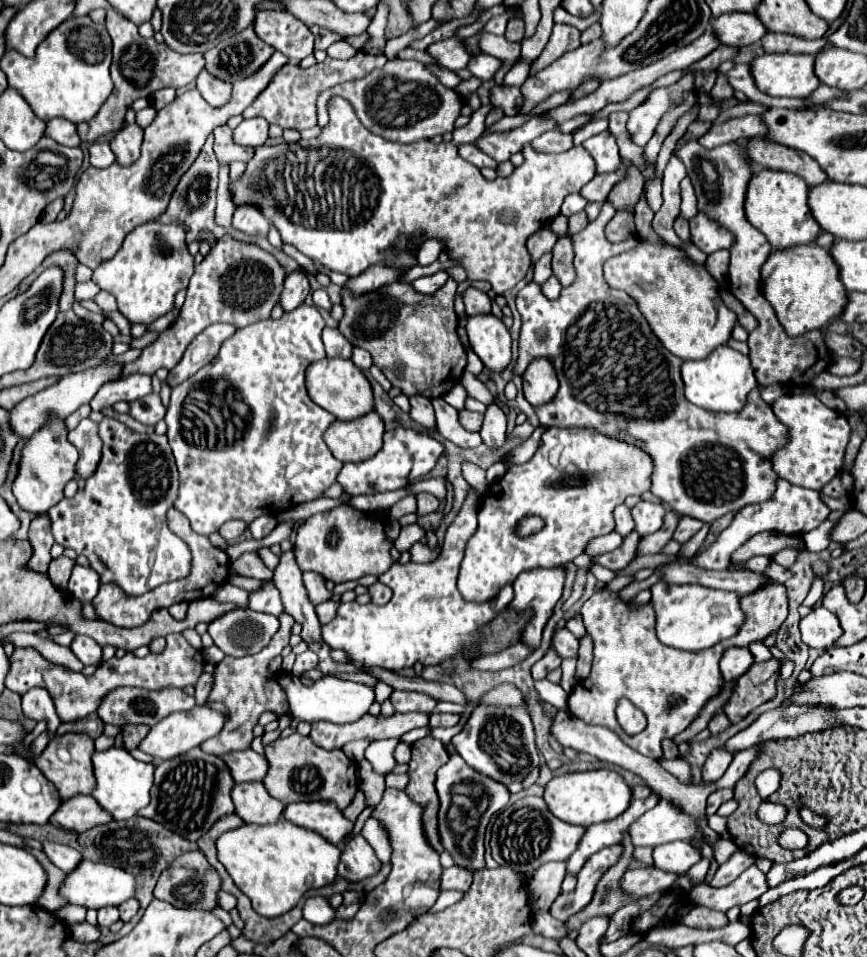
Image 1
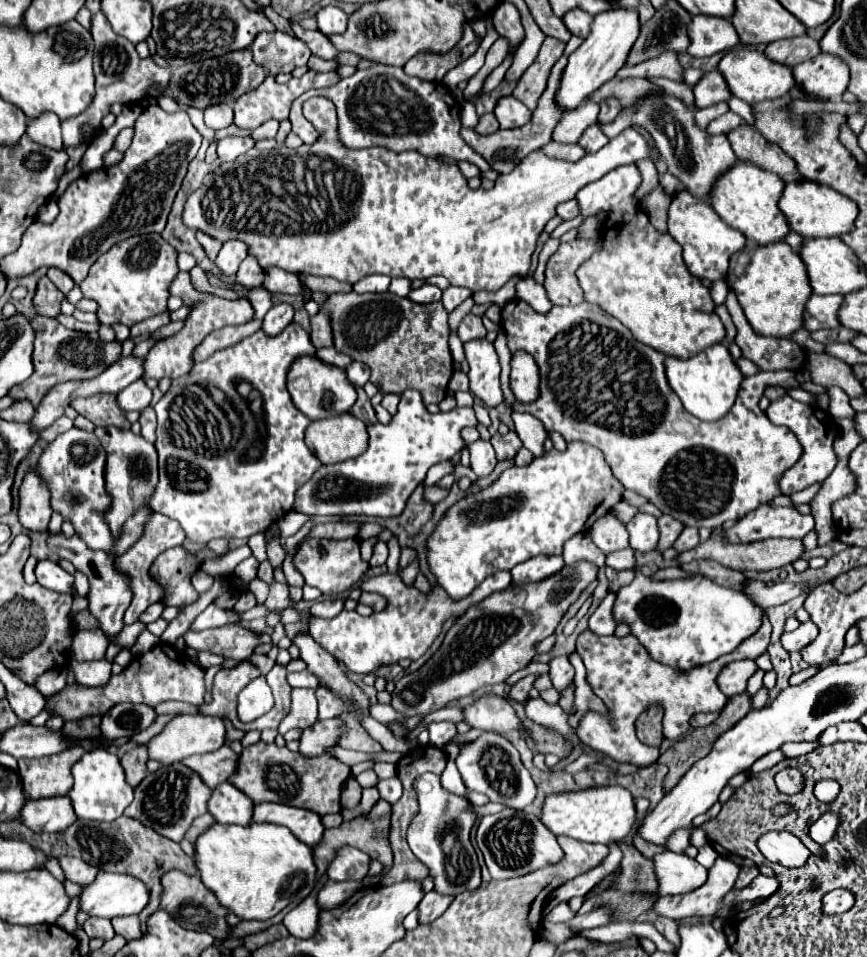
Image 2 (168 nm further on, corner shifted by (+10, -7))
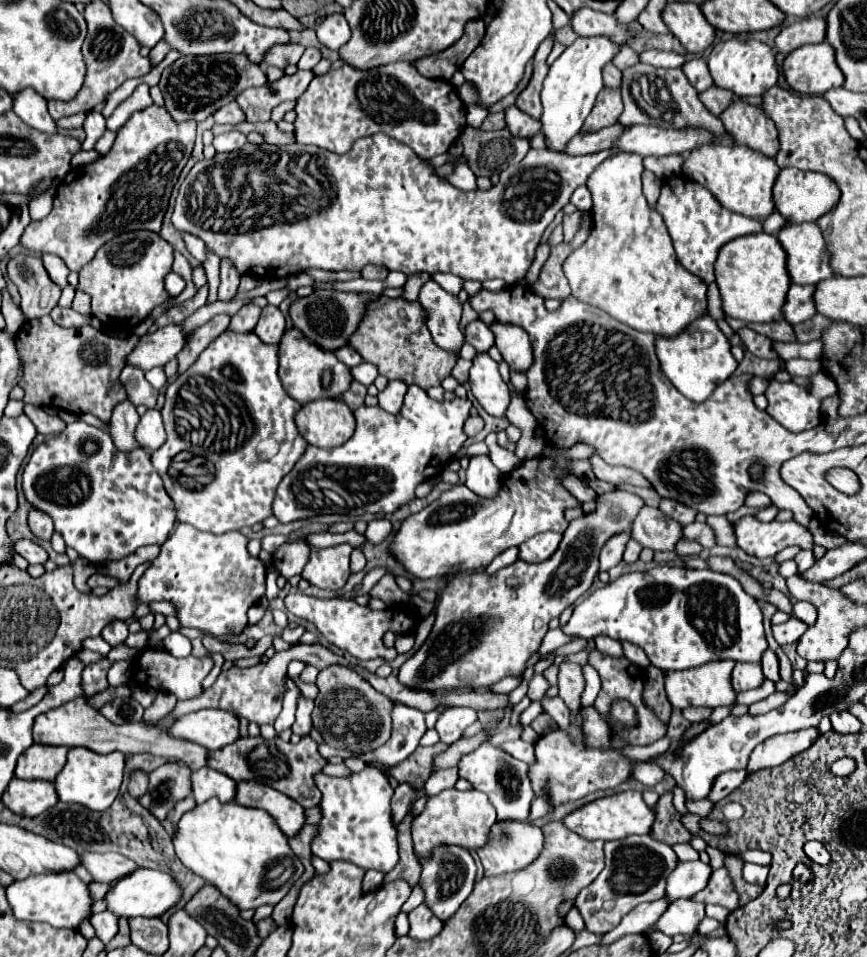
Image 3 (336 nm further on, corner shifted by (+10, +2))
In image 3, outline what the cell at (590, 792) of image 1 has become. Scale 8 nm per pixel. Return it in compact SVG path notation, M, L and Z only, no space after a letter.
M623 791L611 797L597 799L593 803L583 805L579 811L569 813L563 823L579 833L585 839L603 839L603 841L615 841L625 839L629 835L647 835L651 831L651 825L655 821L655 811L645 805L639 791Z

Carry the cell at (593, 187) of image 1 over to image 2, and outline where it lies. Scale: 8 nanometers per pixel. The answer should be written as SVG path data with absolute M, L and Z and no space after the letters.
M625 164L607 172L603 178L583 186L577 192L575 198L583 214L597 214L599 210L607 212L607 220L603 224L605 246L579 266L577 278L585 292L585 300L591 304L599 304L605 312L621 320L631 330L631 334L635 334L637 340L655 348L657 352L663 352L665 356L691 358L699 354L699 350L705 350L711 344L723 342L725 326L719 320L719 316L713 312L715 302L709 296L709 288L697 276L689 274L681 258L681 246L673 240L673 236L659 234L651 226L645 212L641 212L641 208L633 200L633 192L637 190L639 182L641 182L641 174L637 166Z

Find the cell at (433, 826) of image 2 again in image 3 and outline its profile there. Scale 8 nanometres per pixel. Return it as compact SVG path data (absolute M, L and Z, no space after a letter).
M441 845L433 851L433 857L429 861L421 861L423 873L421 873L421 889L425 893L425 905L433 911L435 917L439 917L443 923L457 913L461 903L469 897L473 883L475 883L475 863L467 849L457 845Z

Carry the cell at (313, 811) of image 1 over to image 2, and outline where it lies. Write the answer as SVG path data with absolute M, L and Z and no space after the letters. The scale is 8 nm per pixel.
M273 802L257 804L253 810L253 822L269 822L285 826L295 834L295 838L299 838L303 844L311 848L317 846L317 842L321 842L321 834L325 832L321 816L313 814L313 810L301 810Z

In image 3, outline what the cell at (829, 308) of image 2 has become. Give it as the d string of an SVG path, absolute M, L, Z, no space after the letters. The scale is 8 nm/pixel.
M791 285L783 305L783 319L795 325L813 317L817 313L813 303L813 293L815 293L815 285Z

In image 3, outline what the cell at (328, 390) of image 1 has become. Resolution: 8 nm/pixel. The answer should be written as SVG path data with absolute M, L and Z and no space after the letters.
M295 327L287 329L279 343L279 379L285 391L301 405L325 397L337 399L341 397L341 393L345 393L345 389L349 389L349 383L353 381L351 371L341 361L337 361L337 357L331 351L311 343Z

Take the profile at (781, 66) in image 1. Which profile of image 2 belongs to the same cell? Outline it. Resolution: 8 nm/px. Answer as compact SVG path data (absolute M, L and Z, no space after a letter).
M747 48L729 50L719 62L719 70L725 76L731 94L745 100L751 106L765 102L765 100L773 100L773 98L783 98L795 86L793 70L789 66L771 62L763 52L755 52L755 50L747 50Z

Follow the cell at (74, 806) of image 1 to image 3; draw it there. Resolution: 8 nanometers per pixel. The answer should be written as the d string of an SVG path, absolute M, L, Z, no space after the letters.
M13 777L1 801L17 815L37 817L57 803L57 793L49 781L23 781Z

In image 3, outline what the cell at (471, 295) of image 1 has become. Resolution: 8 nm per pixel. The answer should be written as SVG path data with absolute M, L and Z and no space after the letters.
M473 321L467 325L467 335L465 339L479 351L479 353L487 353L493 347L493 333L491 329L483 323L483 321Z

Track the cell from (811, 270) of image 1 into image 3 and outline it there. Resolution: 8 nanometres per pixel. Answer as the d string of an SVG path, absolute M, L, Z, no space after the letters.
M761 231L759 235L745 235L725 243L715 261L715 283L721 293L721 309L727 317L755 323L783 319L781 307L791 281L785 267L785 251L777 243L777 237Z

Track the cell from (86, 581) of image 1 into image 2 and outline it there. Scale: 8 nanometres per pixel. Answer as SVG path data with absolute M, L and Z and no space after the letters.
M39 560L37 568L35 568L35 576L37 582L53 592L61 592L61 594L75 594L75 578L73 574L65 572L57 562L53 560Z

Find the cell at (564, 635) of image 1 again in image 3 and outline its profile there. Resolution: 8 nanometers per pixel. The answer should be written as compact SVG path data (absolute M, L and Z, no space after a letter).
M563 661L559 665L559 697L565 701L569 711L579 711L581 709L581 695L585 689L585 679L583 671L577 663Z

